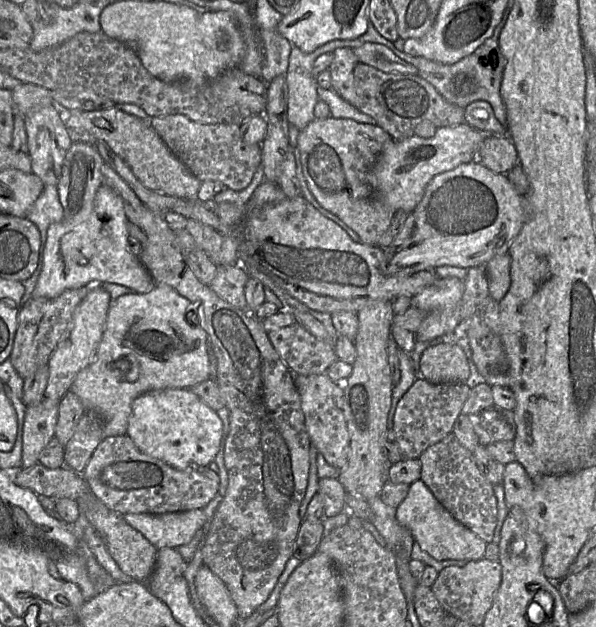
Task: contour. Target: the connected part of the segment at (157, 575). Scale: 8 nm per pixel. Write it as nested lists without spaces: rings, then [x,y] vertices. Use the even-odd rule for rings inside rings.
[[[161,548],[157,551],[156,563],[146,586],[154,596],[162,596],[166,587],[177,577],[183,576],[187,562],[174,548]]]

